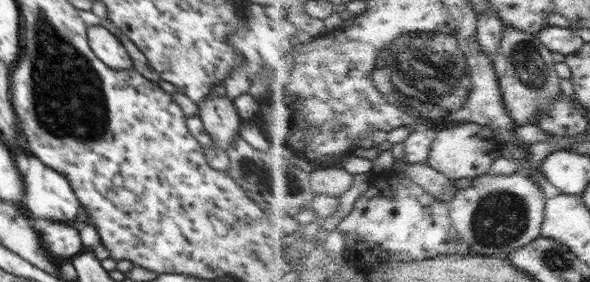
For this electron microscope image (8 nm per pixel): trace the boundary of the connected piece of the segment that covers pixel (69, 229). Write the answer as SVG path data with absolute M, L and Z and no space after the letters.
M39 218L32 219L32 225L47 255L53 259L74 257L86 249L81 243L78 225Z

